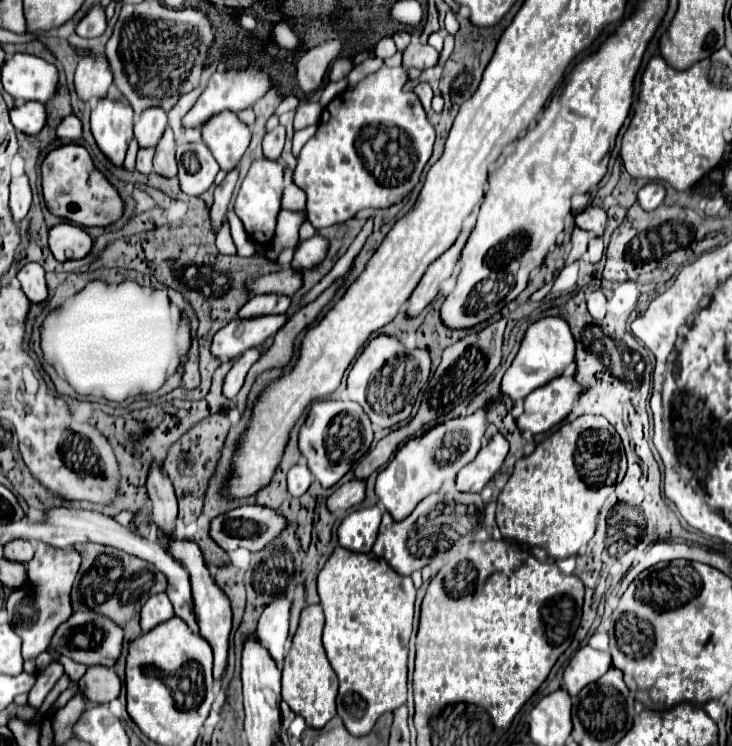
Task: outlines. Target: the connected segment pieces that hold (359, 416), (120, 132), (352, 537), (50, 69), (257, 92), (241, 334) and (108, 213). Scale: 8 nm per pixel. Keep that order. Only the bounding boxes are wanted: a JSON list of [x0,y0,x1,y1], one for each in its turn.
[[299,400,373,488],[91,98,133,166],[339,508,381,552],[1,54,57,104],[183,65,271,126],[211,314,287,360],[41,144,125,226]]

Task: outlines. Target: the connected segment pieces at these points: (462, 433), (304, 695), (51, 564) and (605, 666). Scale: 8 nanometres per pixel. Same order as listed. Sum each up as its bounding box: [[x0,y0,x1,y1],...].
[[375,408,487,522],[283,604,337,728],[7,542,81,660],[563,646,611,696]]

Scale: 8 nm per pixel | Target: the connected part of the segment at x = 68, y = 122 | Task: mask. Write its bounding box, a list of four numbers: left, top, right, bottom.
[57,116,83,140]

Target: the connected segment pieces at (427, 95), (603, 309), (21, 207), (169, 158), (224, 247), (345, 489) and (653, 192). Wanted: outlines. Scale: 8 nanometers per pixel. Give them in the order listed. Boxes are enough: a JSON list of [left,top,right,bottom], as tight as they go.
[[415,82,433,114],[587,290,607,320],[9,174,33,222],[153,128,177,176],[217,220,235,254],[327,478,365,512],[637,182,665,210]]

